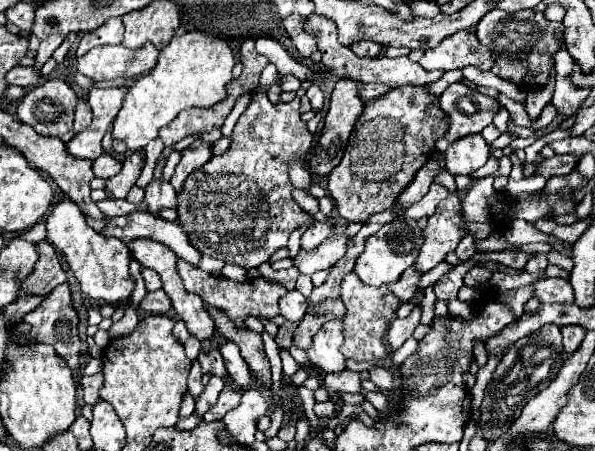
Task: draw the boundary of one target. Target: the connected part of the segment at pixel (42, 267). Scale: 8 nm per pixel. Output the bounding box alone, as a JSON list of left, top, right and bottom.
[21,241,67,295]

